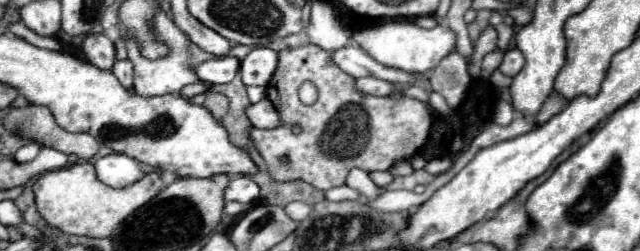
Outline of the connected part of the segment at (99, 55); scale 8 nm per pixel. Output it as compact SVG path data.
M101 32L89 34L83 40L83 52L85 52L85 58L93 66L99 66L101 70L111 70L115 64L115 44Z

